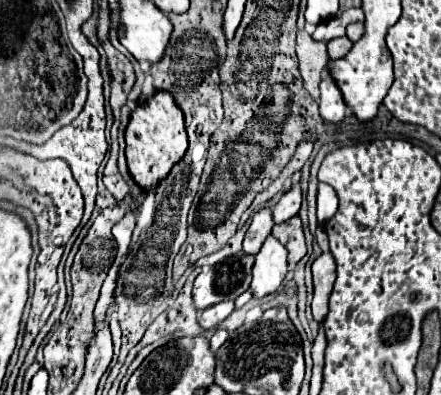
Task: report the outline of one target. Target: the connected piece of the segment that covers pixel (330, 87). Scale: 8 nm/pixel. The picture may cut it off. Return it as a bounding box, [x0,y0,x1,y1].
[319,75,345,123]

